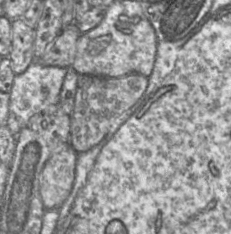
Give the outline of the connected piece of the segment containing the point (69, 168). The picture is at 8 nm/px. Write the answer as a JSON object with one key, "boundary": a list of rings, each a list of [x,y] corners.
{"boundary":[[[70,143],[56,149],[40,175],[40,196],[45,209],[59,209],[68,198],[75,181],[78,153]]]}

